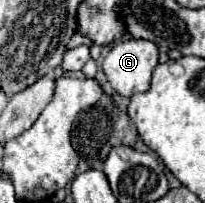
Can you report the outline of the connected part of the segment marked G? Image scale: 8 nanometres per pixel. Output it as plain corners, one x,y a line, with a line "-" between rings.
119,40
103,56
103,72
121,96
147,92
153,68
159,62
159,50
151,40

